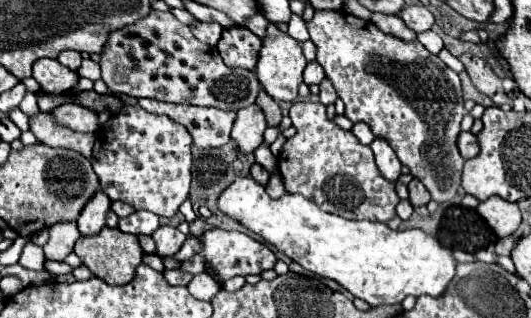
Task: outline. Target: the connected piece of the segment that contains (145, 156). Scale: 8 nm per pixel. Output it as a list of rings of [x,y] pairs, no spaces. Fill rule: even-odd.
[[[125,105],[121,113],[115,113],[97,133],[93,147],[93,169],[99,177],[103,193],[111,201],[125,201],[137,211],[145,209],[159,217],[173,217],[179,205],[189,195],[191,185],[191,135],[189,131],[165,115],[155,115],[139,105]]]

